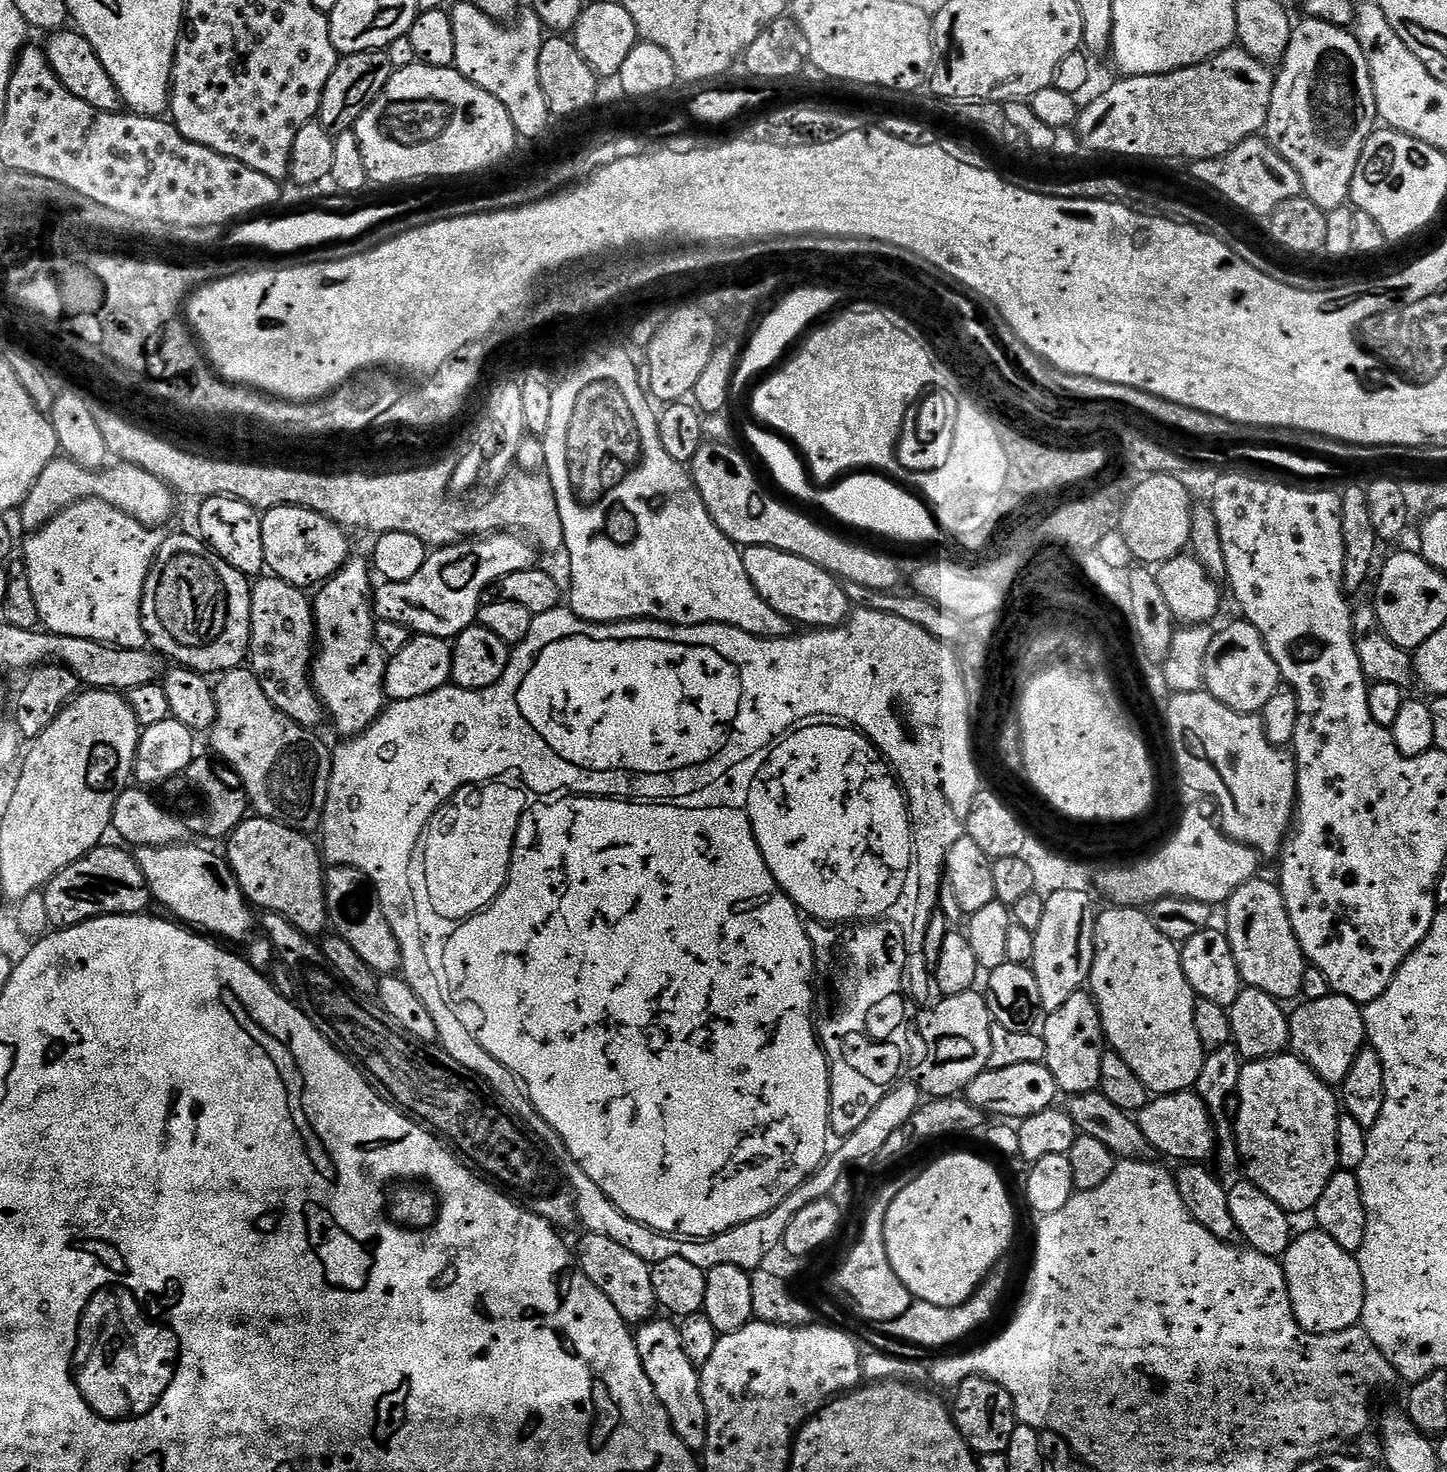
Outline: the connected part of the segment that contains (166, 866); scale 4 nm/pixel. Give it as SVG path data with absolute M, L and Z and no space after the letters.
M190 845L142 847L135 851L135 862L147 880L151 897L168 906L173 917L185 925L204 928L236 942L242 941L252 930L253 909L235 874L221 855Z

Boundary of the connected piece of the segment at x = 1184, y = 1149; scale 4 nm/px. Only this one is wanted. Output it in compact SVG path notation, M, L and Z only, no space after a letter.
M1195 1091L1172 1092L1168 1096L1149 1099L1147 1106L1135 1113L1134 1119L1142 1134L1146 1134L1146 1138L1161 1157L1169 1156L1172 1160L1180 1160L1179 1162L1204 1162L1207 1161L1207 1156L1209 1159L1216 1151L1214 1117L1205 1106L1203 1098L1197 1096Z

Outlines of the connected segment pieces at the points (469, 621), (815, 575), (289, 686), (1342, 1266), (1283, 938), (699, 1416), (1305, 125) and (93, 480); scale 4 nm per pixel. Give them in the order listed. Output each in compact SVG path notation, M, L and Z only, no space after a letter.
M497 532L483 538L461 540L459 544L448 544L444 548L429 551L422 570L418 570L414 578L393 584L381 583L374 592L375 615L380 620L401 624L403 628L421 636L437 636L451 641L462 630L473 627L477 623L480 605L485 599L484 591L492 583L493 587L510 574L533 567L537 563L536 556L538 557L537 549L523 535L511 532Z
M754 546L744 548L742 552L746 574L750 574L750 582L754 590L778 614L782 614L793 625L808 624L809 629L836 628L848 619L854 605L844 592L844 584L832 576L822 566L814 566L814 562L806 562L806 558L786 554L770 546Z
M268 574L257 579L251 585L250 595L252 598L252 637L248 643L250 657L250 671L256 675L266 698L282 714L286 714L295 724L309 730L315 729L315 724L320 719L325 719L326 709L320 702L316 689L312 686L310 669L314 659L314 637L316 625L312 614L312 604L301 589L295 588L277 576Z
M1313 1230L1295 1237L1282 1257L1294 1318L1319 1336L1357 1327L1364 1314L1364 1283L1360 1261L1325 1232Z
M1263 878L1246 882L1238 886L1238 890L1234 890L1234 894L1226 902L1227 908L1226 935L1241 981L1247 987L1262 990L1278 1001L1295 1001L1304 990L1306 961L1298 938L1290 926L1290 918L1279 887L1273 881L1271 884Z
M653 1318L635 1329L634 1339L638 1358L678 1438L687 1448L700 1450L708 1440L708 1415L700 1393L700 1374L697 1365L692 1364L690 1358L686 1358L685 1352L682 1351L679 1327L671 1319L660 1319Z
M1301 19L1292 29L1290 46L1272 81L1272 97L1268 107L1268 120L1264 124L1263 135L1298 170L1298 178L1314 206L1324 212L1332 212L1336 207L1347 205L1350 200L1350 186L1354 182L1354 170L1358 170L1358 158L1377 123L1376 99L1372 89L1372 79L1368 73L1368 63L1364 51L1348 28L1339 28L1330 22Z
M57 458L50 461L46 470L42 470L38 482L34 482L32 486L32 492L20 505L18 515L28 530L37 530L77 501L98 499L112 504L142 524L161 526L172 516L172 496L174 497L174 492L169 485L154 478L154 474L135 468L133 464L116 462L103 470L93 470L83 468L73 460Z

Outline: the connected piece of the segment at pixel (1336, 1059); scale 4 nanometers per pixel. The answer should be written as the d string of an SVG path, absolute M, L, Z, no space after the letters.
M1330 994L1326 998L1304 1000L1297 1003L1296 1006L1296 1009L1291 1009L1288 1018L1288 1039L1291 1051L1299 1056L1304 1063L1309 1064L1325 1084L1329 1086L1343 1085L1358 1058L1358 1054L1366 1047L1364 1014L1361 1005L1355 1004L1353 1000L1345 996Z

